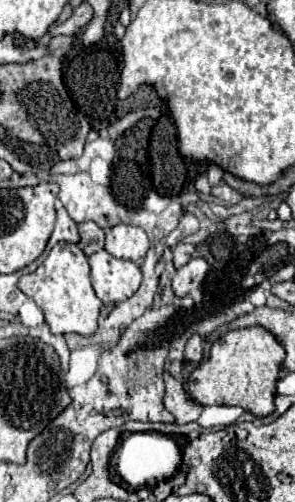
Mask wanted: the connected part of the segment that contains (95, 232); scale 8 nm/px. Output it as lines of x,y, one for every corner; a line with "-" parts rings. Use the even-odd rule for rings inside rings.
85,221
79,225
79,235
81,235
81,241
79,241
79,247
85,255
91,255
99,249
103,249
103,241
105,241
105,233
103,229
93,223
93,221

